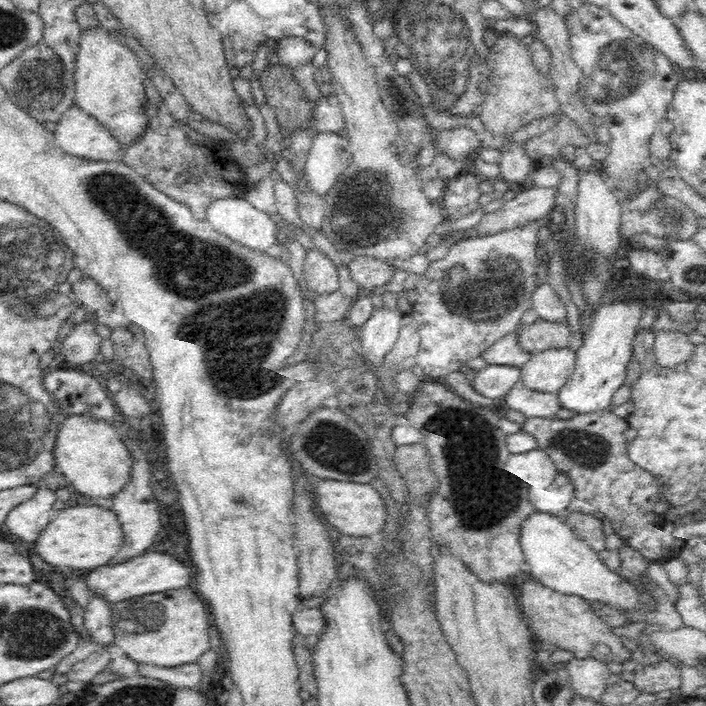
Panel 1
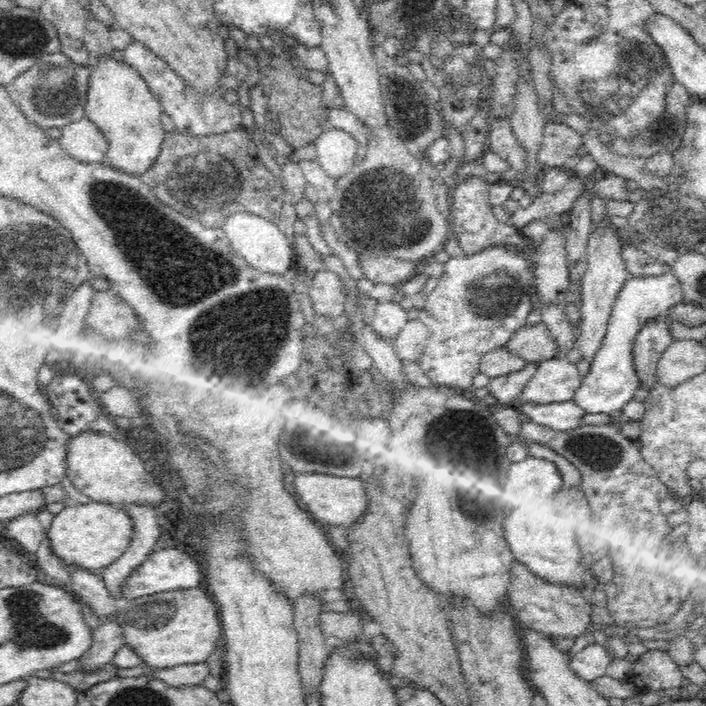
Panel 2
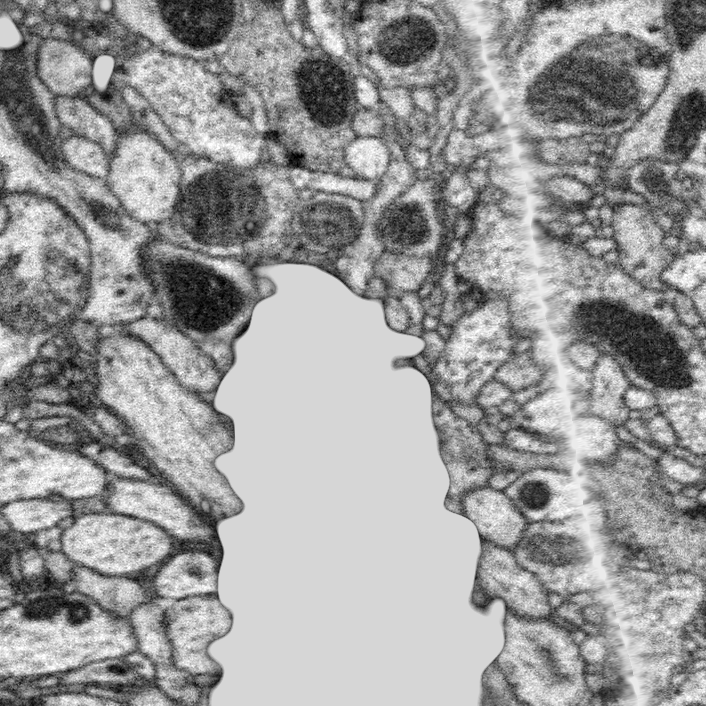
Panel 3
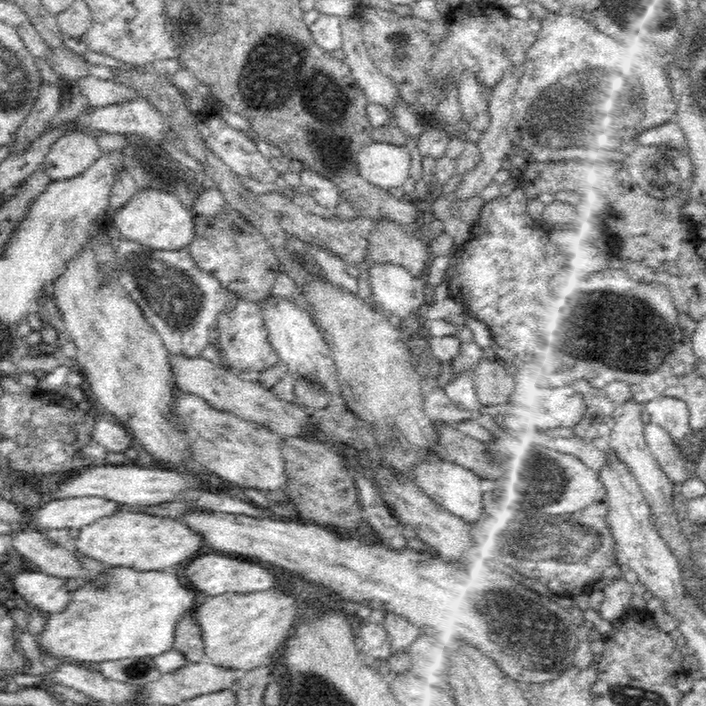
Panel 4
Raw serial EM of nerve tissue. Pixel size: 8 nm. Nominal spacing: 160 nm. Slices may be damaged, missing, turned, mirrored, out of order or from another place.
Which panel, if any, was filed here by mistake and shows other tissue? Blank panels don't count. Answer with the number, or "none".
none

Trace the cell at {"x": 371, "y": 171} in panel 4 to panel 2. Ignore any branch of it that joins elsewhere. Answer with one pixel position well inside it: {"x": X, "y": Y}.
{"x": 335, "y": 151}

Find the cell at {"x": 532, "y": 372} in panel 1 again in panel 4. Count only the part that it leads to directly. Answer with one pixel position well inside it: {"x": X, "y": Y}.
{"x": 558, "y": 408}

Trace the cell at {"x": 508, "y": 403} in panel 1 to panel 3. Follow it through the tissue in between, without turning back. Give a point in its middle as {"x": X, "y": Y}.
{"x": 593, "y": 439}

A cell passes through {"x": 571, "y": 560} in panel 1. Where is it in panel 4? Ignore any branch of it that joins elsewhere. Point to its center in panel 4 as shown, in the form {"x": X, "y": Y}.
{"x": 455, "y": 490}

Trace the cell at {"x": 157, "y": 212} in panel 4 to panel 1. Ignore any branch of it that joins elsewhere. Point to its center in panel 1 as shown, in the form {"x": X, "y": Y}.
{"x": 110, "y": 88}

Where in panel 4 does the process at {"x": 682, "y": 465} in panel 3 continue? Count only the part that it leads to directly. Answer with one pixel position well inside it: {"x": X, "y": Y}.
{"x": 668, "y": 457}

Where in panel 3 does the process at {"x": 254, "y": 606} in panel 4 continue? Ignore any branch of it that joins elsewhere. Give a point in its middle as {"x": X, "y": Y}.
{"x": 210, "y": 634}

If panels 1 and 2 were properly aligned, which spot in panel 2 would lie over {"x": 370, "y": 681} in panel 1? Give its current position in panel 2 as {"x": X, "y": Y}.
{"x": 365, "y": 679}

